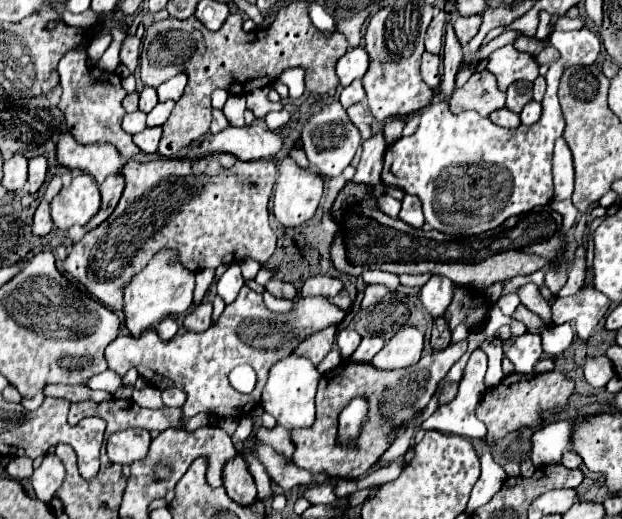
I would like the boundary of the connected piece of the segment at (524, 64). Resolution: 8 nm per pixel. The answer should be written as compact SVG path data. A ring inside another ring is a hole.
M512 44L498 48L490 54L490 60L486 64L490 72L498 76L498 88L506 90L512 82L518 80L536 80L540 74L540 66L532 54L516 50Z

